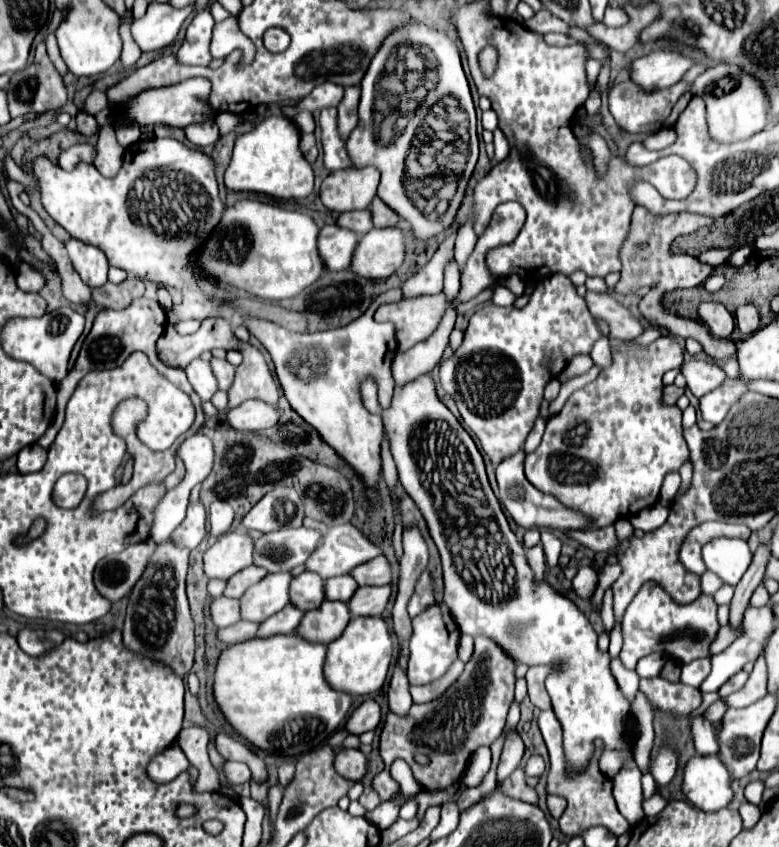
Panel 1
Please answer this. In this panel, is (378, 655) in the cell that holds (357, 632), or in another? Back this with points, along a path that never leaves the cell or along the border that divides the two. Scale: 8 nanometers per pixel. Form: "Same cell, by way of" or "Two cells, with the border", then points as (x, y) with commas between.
Same cell, by way of (368, 640)

